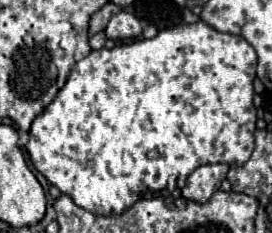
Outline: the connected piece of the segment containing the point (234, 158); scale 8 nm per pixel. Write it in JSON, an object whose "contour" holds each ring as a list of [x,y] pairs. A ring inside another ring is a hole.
{"contour":[[[202,19],[196,23],[188,25],[178,25],[178,27],[168,27],[162,29],[156,37],[152,39],[138,39],[132,43],[116,45],[114,49],[100,49],[100,51],[90,51],[82,61],[78,61],[72,69],[70,75],[64,83],[64,87],[58,91],[58,95],[52,99],[52,103],[38,115],[30,127],[30,141],[26,143],[26,151],[30,155],[32,165],[52,183],[60,189],[60,193],[68,195],[76,205],[82,209],[94,213],[94,215],[122,215],[126,209],[132,207],[134,199],[142,197],[146,189],[150,191],[162,191],[166,189],[168,181],[172,181],[172,189],[182,189],[186,177],[200,165],[206,163],[226,163],[226,165],[242,165],[250,159],[252,149],[254,149],[254,131],[256,131],[256,107],[252,103],[254,87],[252,81],[256,77],[256,53],[254,47],[242,39],[240,35],[230,35],[230,33],[220,33]],[[156,147],[158,149],[158,159],[148,159],[146,153],[148,149]]]}

